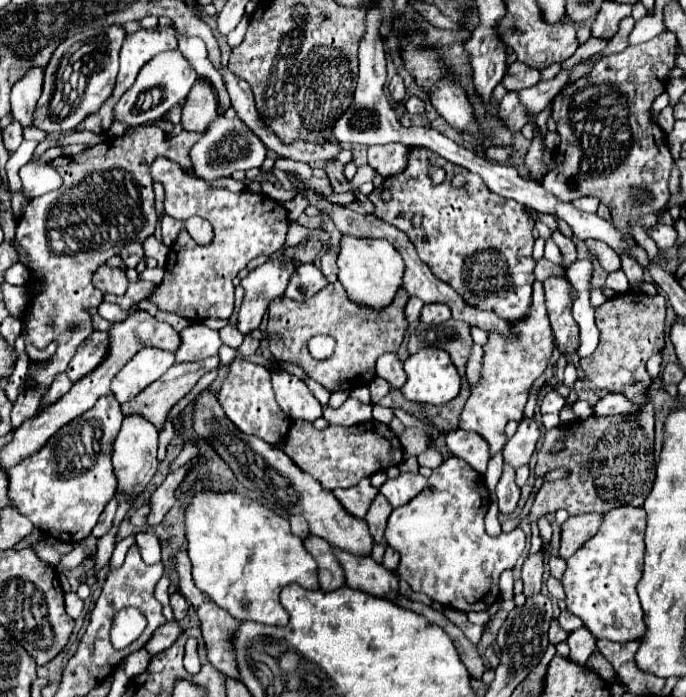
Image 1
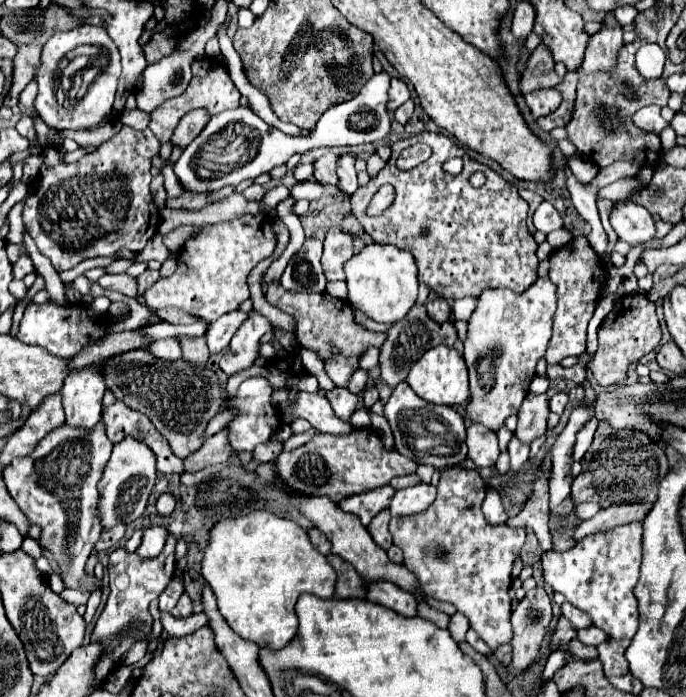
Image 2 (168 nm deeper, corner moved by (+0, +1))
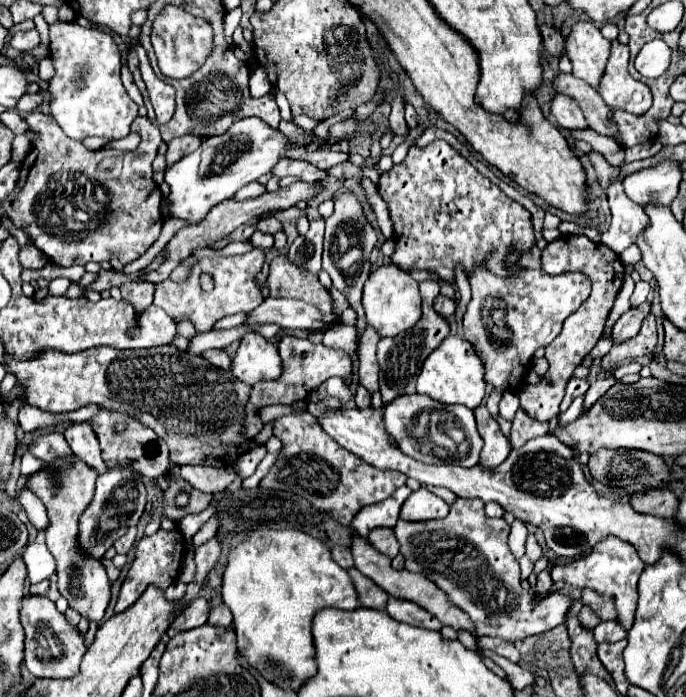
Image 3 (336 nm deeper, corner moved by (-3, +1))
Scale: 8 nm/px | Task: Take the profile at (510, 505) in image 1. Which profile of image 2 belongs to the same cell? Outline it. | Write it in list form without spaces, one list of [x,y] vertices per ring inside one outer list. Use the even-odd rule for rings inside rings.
[[[515,435],[509,441],[509,457],[511,457],[511,473],[517,473],[521,465],[529,459],[529,445],[521,443]]]

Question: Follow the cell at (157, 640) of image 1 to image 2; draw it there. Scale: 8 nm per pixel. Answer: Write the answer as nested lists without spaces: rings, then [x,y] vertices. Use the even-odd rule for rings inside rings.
[[[161,613],[161,623],[163,623],[163,629],[167,635],[183,637],[183,635],[189,635],[189,633],[205,627],[209,623],[209,617],[205,613],[197,613],[187,619],[175,619],[171,613]]]

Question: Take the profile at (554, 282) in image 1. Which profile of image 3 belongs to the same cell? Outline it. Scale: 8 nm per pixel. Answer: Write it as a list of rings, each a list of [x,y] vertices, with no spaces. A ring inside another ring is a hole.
[[[562,235],[560,239],[548,243],[548,247],[542,251],[542,269],[550,275],[566,273],[566,271],[580,271],[592,283],[590,297],[584,301],[584,305],[580,309],[576,309],[574,315],[570,315],[564,321],[560,335],[546,347],[546,359],[550,363],[548,373],[542,377],[542,381],[538,385],[526,385],[518,393],[520,407],[528,413],[528,417],[532,417],[536,421],[550,421],[552,417],[558,415],[558,405],[564,397],[564,387],[566,387],[568,379],[572,377],[572,371],[582,363],[582,359],[588,355],[588,351],[596,345],[598,337],[602,335],[608,313],[610,313],[614,299],[622,287],[624,265],[620,263],[618,255],[612,253],[612,249],[608,249],[602,243],[592,243],[584,235]]]

